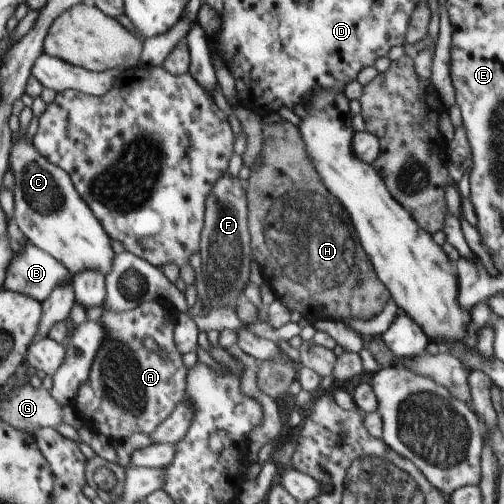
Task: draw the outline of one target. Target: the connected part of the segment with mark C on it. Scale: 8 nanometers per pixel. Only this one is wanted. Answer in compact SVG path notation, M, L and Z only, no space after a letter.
M26 137L13 143L10 167L16 179L16 185L12 188L15 197L14 217L30 244L62 262L72 275L98 270L106 277L108 272L113 271L116 254L110 245L109 234L77 192L69 174L42 157Z

